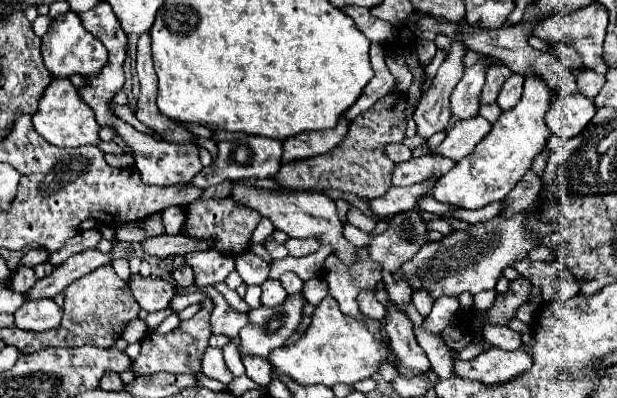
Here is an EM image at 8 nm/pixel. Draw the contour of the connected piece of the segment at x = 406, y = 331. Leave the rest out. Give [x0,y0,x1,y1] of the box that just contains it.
[387,310,429,378]

